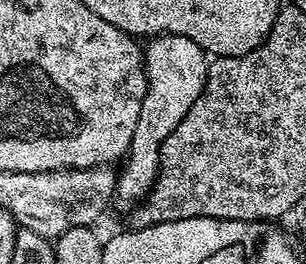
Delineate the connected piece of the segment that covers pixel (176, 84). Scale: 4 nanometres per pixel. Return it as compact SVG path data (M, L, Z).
M159 34L146 41L143 54L143 66L147 69L145 102L141 102L141 118L137 118L137 127L133 130L133 142L125 157L125 165L127 164L127 166L123 172L121 170L118 173L115 182L113 204L116 209L118 207L124 208L124 210L134 208L136 204L140 204L147 197L149 190L155 185L155 179L159 177L161 146L165 142L165 138L169 138L169 134L173 134L173 130L177 130L177 126L181 126L185 114L189 114L189 106L193 106L193 102L197 102L197 98L207 81L208 63L209 56L208 53L204 52L203 47L184 36Z

